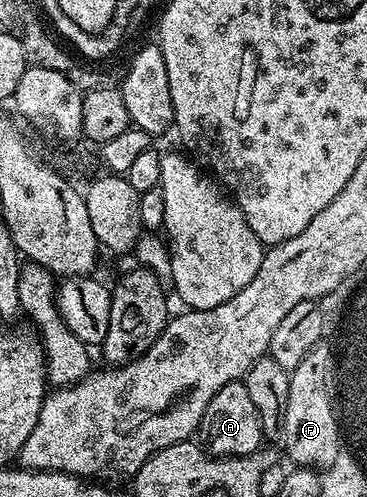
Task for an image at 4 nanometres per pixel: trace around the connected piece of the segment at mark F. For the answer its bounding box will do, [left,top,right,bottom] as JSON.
[280,343,340,471]

